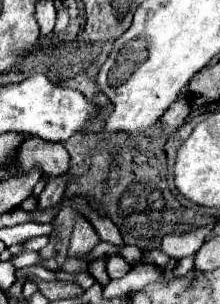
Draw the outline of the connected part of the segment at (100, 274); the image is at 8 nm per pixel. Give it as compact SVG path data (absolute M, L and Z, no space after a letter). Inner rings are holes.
M108 256L97 258L93 262L88 263L88 272L103 287L106 286L110 281L110 278L106 272L106 267L105 267L106 258L108 258Z

